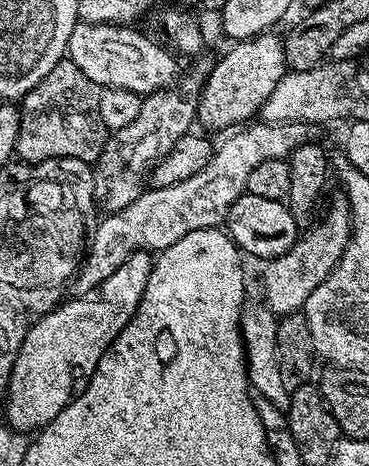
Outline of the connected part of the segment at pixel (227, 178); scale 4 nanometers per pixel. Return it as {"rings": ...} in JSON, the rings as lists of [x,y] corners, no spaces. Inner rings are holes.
{"rings":[[[301,121],[246,124],[230,132],[226,136],[230,137],[214,148],[211,163],[207,163],[203,171],[191,175],[191,179],[183,179],[183,183],[170,187],[148,188],[130,206],[106,214],[94,233],[92,230],[86,254],[73,281],[74,292],[80,295],[93,290],[103,280],[110,278],[116,267],[121,266],[132,253],[155,253],[178,242],[191,231],[218,228],[235,199],[245,194],[247,179],[255,166],[267,159],[288,158],[295,147],[304,145],[314,136],[313,133],[314,126],[304,125]]]}

